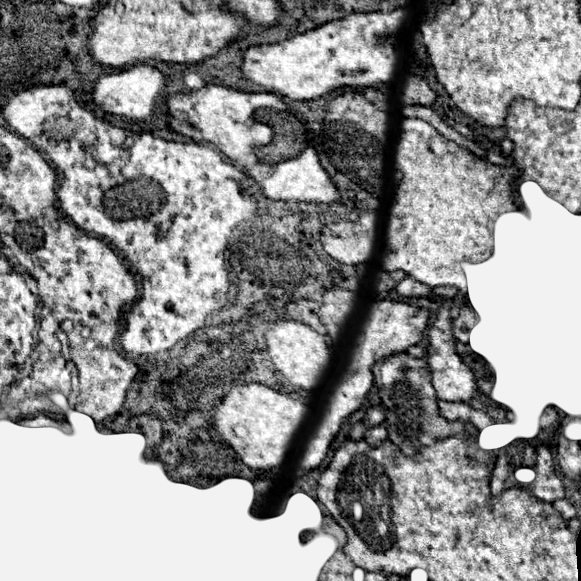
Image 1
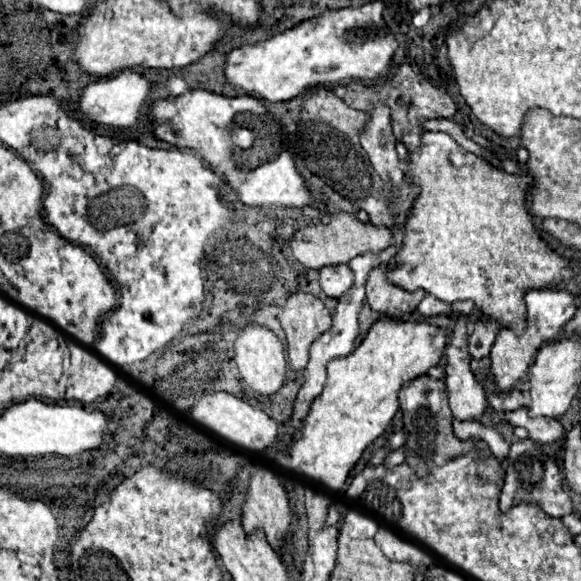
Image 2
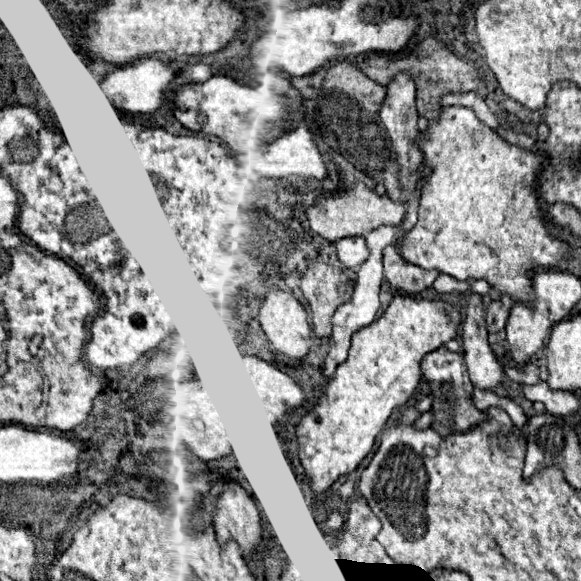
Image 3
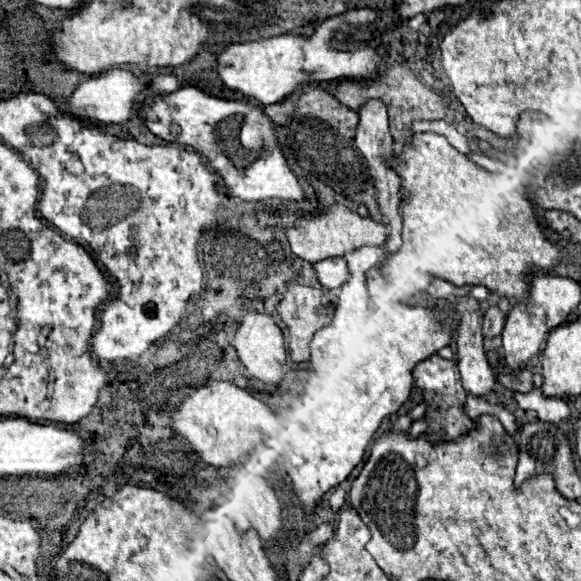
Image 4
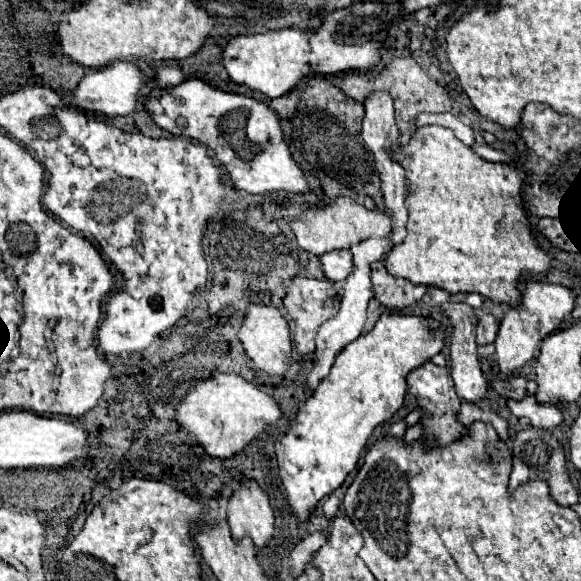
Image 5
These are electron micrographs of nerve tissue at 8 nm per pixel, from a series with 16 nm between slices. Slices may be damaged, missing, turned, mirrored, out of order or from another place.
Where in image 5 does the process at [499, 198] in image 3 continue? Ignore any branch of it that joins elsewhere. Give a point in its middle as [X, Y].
[466, 228]

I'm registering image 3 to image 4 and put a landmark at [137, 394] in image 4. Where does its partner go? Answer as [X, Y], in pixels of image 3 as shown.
[128, 404]

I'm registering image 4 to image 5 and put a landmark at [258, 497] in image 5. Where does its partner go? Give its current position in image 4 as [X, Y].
[261, 487]

